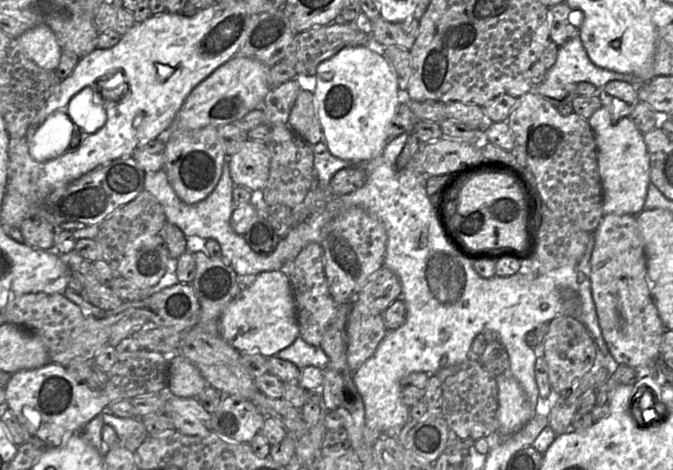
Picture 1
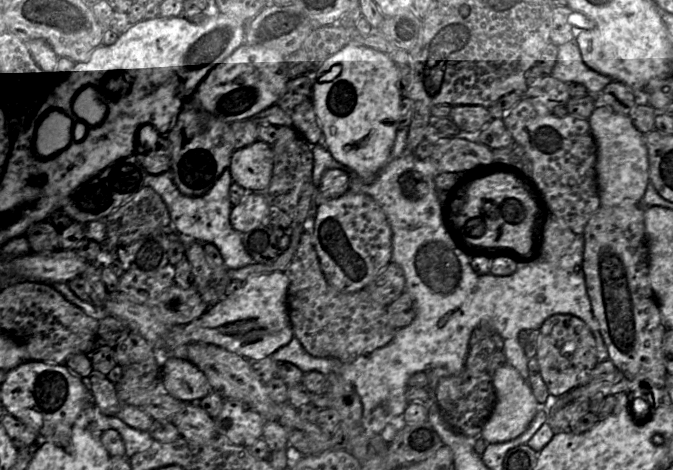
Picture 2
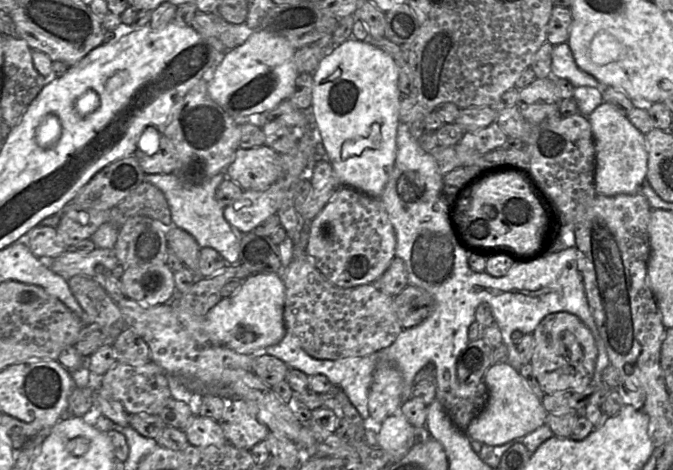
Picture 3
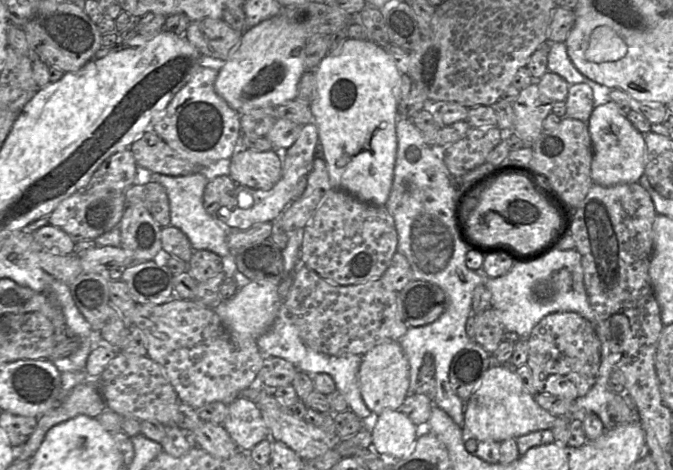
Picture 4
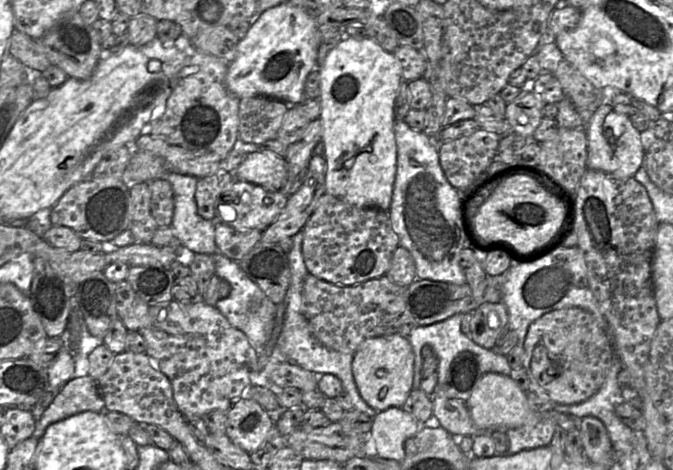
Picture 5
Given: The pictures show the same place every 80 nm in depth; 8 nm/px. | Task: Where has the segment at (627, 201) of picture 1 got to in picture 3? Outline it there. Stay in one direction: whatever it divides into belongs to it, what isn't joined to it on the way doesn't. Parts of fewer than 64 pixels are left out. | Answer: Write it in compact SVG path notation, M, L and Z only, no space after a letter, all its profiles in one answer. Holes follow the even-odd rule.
M602 103L589 116L595 144L595 188L599 195L616 196L641 192L647 174L645 135L612 104Z

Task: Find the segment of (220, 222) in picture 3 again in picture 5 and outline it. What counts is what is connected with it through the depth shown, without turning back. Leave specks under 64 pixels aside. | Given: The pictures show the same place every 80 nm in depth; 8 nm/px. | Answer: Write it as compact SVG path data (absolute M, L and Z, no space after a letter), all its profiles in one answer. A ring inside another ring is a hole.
M172 171L164 173L161 178L167 180L173 189L174 214L170 227L172 228L174 235L179 239L182 249L185 250L188 255L199 253L214 255L217 253L218 249L215 243L215 223L213 220L202 218L197 211L195 191L198 178Z

